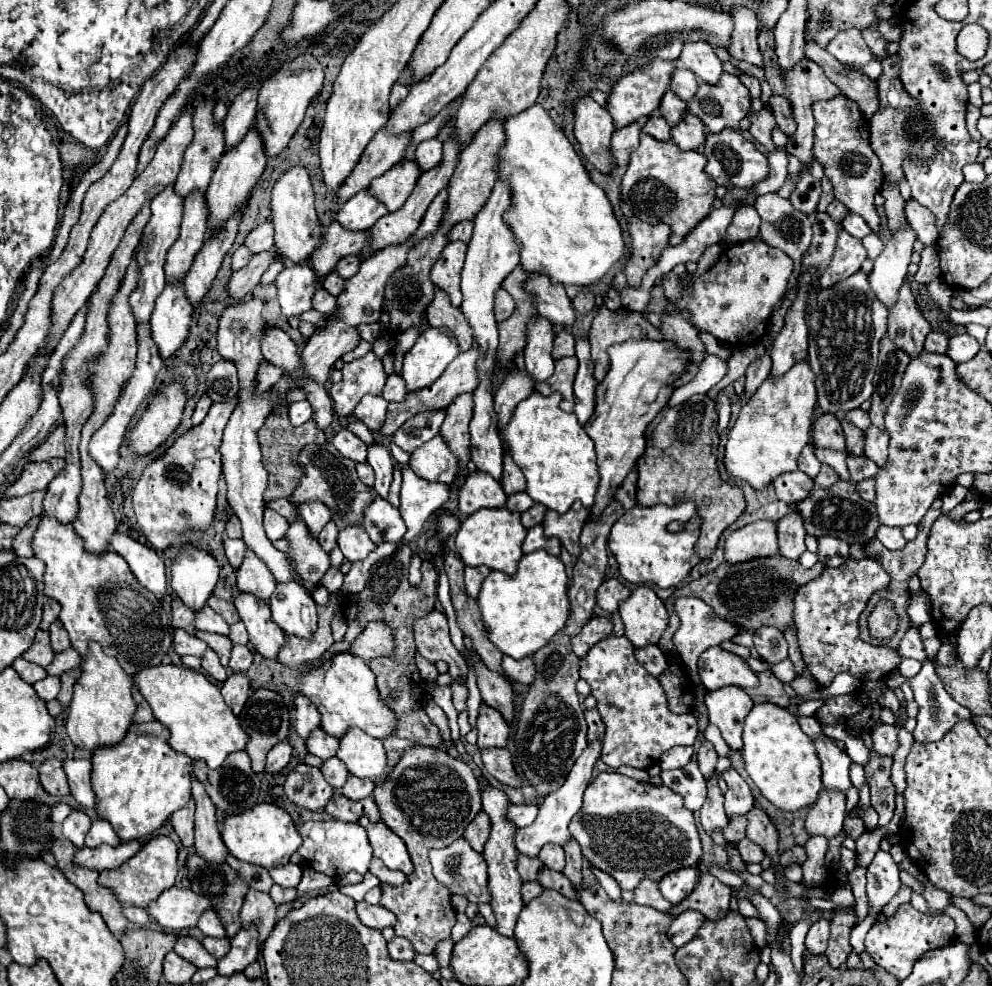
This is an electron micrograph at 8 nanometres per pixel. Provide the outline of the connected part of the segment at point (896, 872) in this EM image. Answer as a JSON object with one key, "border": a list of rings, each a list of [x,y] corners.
{"border":[[[877,851],[871,865],[867,867],[867,897],[869,897],[869,911],[865,921],[861,921],[851,933],[851,945],[857,955],[865,951],[863,939],[867,931],[875,925],[877,915],[881,915],[883,905],[897,893],[902,886],[900,869],[887,851]]]}

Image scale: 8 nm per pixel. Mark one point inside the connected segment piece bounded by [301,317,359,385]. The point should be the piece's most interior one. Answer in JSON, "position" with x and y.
{"position":[324,348]}

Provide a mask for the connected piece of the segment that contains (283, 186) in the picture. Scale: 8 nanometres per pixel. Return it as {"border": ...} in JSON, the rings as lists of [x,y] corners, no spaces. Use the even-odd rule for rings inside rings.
{"border":[[[303,165],[287,169],[271,191],[271,221],[275,225],[275,249],[293,263],[305,263],[307,257],[319,247],[321,227],[313,207],[313,187],[309,173]]]}

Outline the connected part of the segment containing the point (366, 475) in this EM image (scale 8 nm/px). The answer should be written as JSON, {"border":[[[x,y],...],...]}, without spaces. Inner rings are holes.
{"border":[[[357,463],[355,467],[357,467],[357,475],[359,475],[359,479],[361,479],[367,487],[371,487],[371,485],[373,485],[373,479],[375,479],[371,465],[369,465],[369,463]]]}

